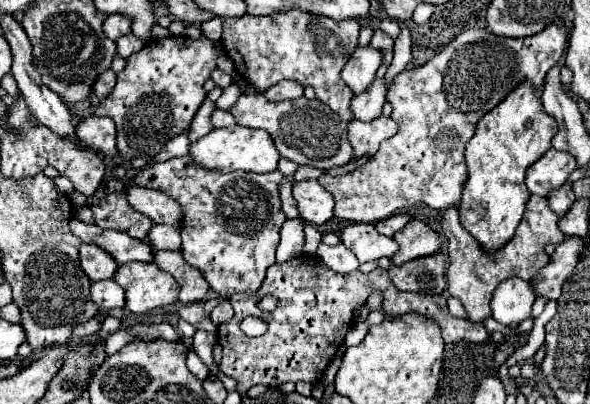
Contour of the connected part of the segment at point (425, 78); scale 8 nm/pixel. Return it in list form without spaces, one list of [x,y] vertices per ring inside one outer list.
[[[563,20],[547,26],[543,32],[527,38],[503,38],[495,36],[483,28],[469,28],[453,38],[439,54],[435,54],[427,64],[411,70],[403,70],[391,82],[387,90],[387,102],[393,106],[391,120],[399,126],[397,134],[385,140],[377,154],[361,168],[345,176],[321,176],[319,184],[327,188],[335,198],[335,218],[347,222],[367,222],[375,224],[393,216],[399,208],[413,204],[427,204],[435,210],[447,210],[459,206],[463,184],[467,180],[467,166],[463,160],[465,144],[473,138],[475,126],[483,114],[493,110],[511,90],[519,84],[529,82],[535,90],[541,90],[543,78],[565,54],[565,44],[569,38],[569,28]]]

